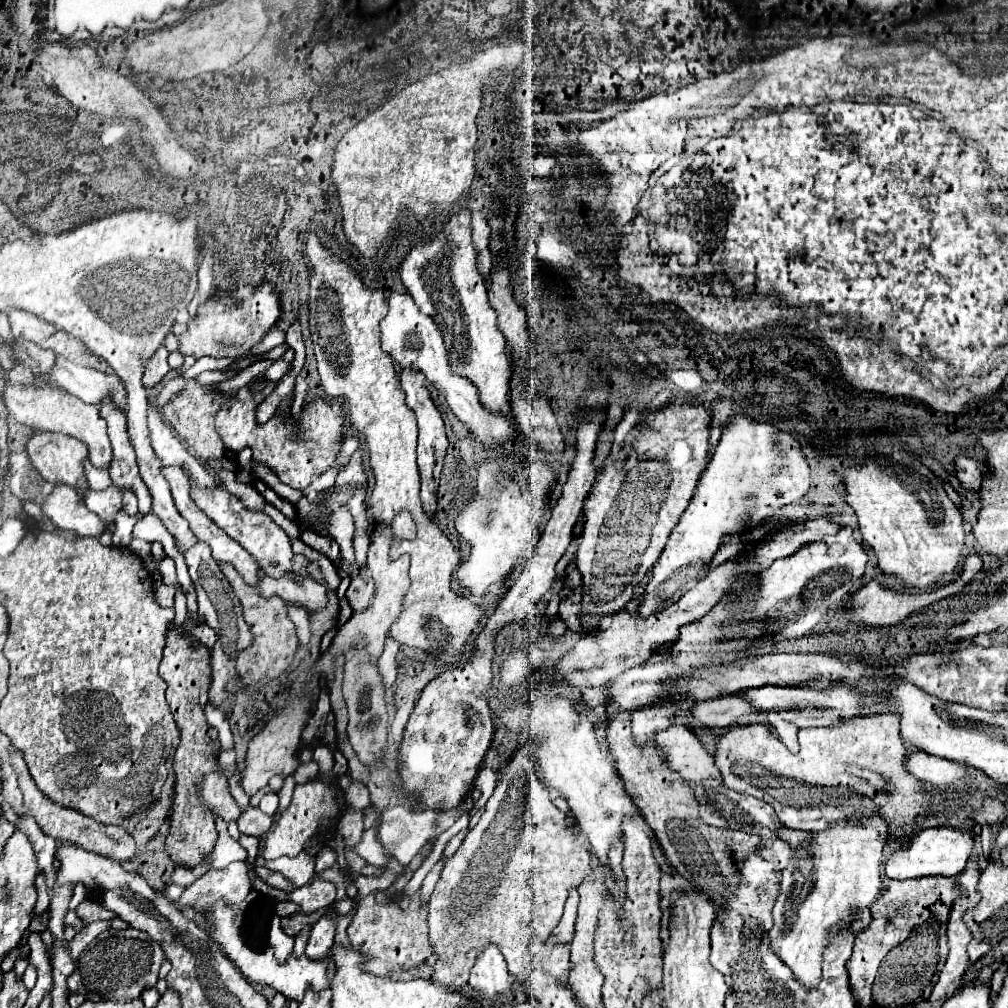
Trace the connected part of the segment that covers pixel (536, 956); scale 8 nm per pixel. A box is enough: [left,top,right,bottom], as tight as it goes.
[428,743,590,991]

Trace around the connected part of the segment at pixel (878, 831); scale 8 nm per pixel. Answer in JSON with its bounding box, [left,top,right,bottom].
[768,813,888,989]

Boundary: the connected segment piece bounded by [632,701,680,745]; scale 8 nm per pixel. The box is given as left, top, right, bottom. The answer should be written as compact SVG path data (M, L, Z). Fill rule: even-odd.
M680 701L674 703L674 711L668 711L666 707L642 707L634 711L632 713L632 735L636 743L654 745L654 733L670 725L668 719L676 715L678 707L680 707Z

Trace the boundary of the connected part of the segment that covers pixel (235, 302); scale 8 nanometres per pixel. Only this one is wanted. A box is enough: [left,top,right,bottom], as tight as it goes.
[180,283,280,359]

